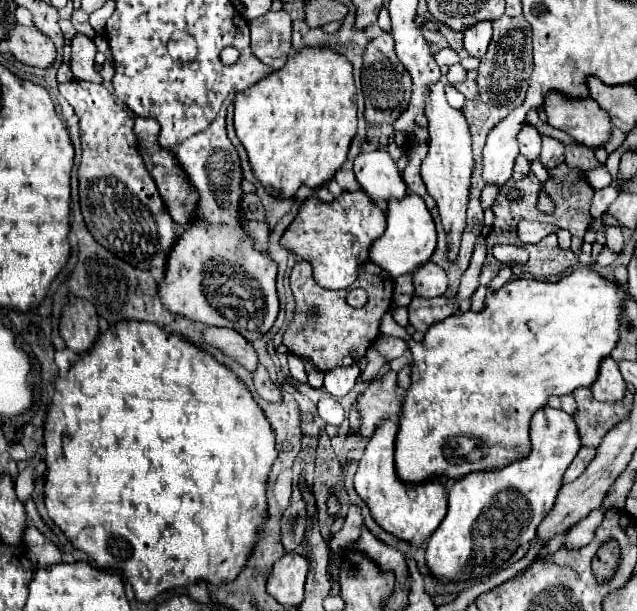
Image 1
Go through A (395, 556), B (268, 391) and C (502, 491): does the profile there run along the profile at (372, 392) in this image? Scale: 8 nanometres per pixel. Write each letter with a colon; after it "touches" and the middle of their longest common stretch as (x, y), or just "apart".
A: apart
B: apart
C: apart

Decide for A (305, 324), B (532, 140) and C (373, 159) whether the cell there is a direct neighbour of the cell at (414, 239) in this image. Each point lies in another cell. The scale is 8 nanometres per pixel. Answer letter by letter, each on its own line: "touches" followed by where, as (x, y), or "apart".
A: touches (382, 267)
B: apart
C: touches (397, 198)

